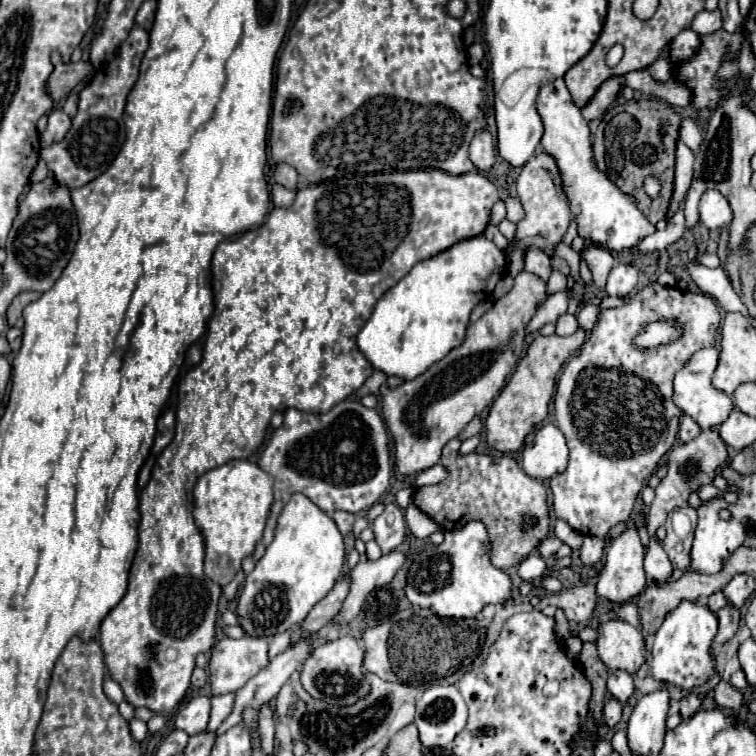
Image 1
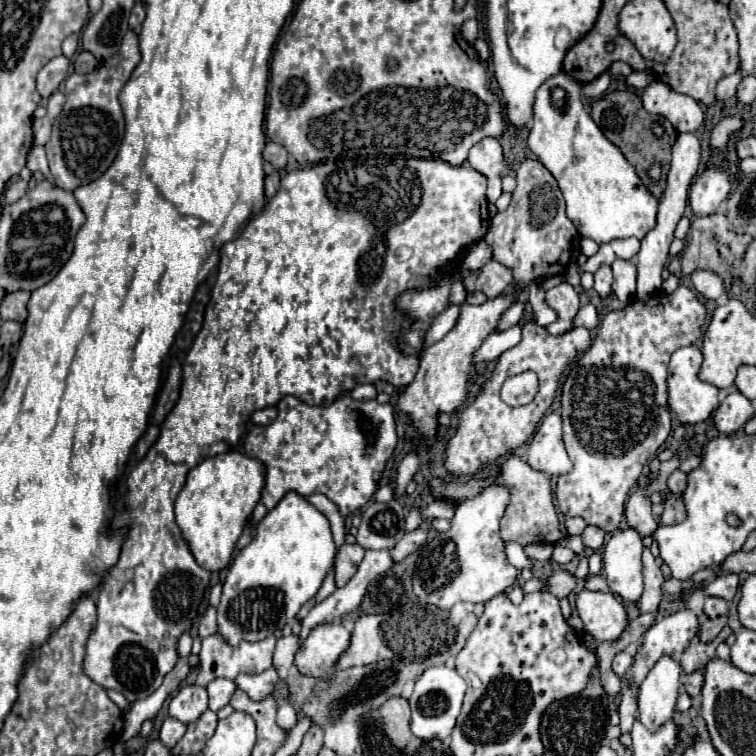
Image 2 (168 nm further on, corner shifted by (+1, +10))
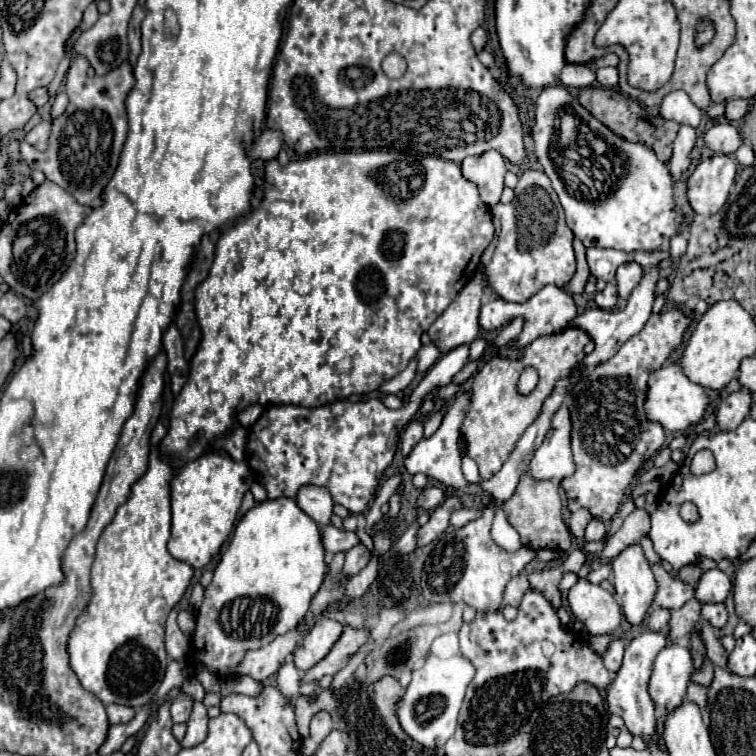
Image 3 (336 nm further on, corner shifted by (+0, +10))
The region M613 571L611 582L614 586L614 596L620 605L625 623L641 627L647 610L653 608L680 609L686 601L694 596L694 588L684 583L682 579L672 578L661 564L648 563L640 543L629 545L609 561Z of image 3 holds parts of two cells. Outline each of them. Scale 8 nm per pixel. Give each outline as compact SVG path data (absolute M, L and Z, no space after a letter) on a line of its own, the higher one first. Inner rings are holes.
M640 543L629 545L609 561L613 571L611 582L614 586L614 596L620 605L625 623L629 621L631 625L641 627L641 622L646 617L647 610L652 607L652 602L656 593L657 583L653 576L650 563L648 563Z
M661 564L650 565L656 579L657 589L652 602L653 608L680 609L694 596L694 588L682 579L672 578Z

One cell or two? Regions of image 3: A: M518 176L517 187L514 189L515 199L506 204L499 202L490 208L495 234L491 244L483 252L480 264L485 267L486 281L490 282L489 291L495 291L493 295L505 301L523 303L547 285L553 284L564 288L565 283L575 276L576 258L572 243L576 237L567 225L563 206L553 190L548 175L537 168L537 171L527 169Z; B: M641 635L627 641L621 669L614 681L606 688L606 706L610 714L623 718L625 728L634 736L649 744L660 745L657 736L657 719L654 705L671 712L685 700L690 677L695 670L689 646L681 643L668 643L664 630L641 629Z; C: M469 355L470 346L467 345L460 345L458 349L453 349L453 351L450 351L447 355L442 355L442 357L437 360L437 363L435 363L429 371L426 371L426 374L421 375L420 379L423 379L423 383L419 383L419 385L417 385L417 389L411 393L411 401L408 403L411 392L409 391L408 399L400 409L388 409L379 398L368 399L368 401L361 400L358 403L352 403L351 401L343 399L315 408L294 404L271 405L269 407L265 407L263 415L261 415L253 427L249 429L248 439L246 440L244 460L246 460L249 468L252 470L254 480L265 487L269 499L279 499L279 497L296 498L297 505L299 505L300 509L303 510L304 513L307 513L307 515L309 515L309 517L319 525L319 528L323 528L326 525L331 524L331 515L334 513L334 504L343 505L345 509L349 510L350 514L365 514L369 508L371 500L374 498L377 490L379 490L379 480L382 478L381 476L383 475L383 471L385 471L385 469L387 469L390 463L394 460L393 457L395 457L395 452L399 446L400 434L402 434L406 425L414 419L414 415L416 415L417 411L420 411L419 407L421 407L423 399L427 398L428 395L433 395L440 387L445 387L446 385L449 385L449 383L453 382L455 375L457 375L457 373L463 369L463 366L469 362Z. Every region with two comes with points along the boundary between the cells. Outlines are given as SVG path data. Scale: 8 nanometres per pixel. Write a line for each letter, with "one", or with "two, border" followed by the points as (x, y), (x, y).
A: one
B: two, border (668, 643), (653, 660), (647, 682), (647, 691), (654, 704)
C: two, border (296, 497), (296, 494), (307, 484), (317, 484), (327, 489), (334, 503)

